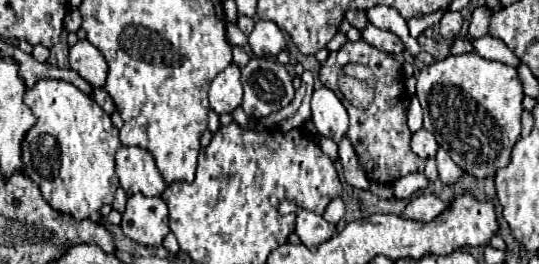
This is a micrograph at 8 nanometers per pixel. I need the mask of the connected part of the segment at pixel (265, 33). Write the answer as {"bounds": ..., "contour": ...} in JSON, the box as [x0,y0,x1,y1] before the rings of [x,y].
{"bounds":[249,20,285,58],"contour":[[[259,20],[249,34],[249,46],[259,58],[275,58],[285,48],[285,38],[275,22]]]}

